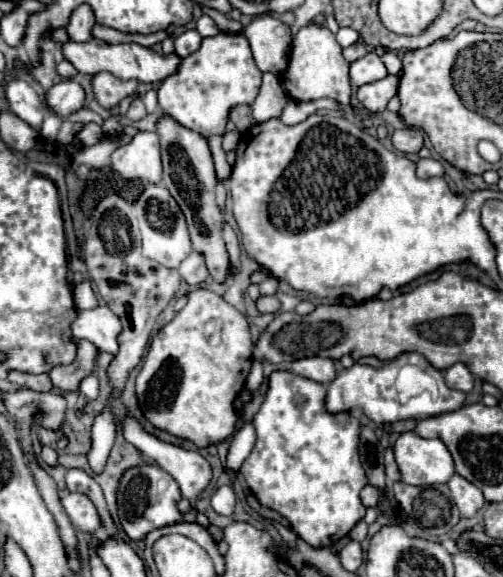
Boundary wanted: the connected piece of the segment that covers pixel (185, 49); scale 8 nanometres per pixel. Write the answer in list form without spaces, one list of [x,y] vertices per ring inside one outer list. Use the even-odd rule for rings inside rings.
[[[195,29],[185,31],[183,35],[179,35],[179,37],[175,39],[175,53],[177,53],[179,57],[187,57],[187,55],[195,53],[195,51],[201,47],[201,41],[203,41],[203,37],[201,37]]]

